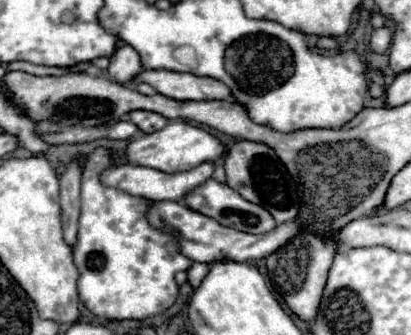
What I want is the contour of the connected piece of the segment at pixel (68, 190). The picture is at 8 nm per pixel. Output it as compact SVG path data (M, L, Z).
M69 163L67 171L59 177L61 183L61 221L63 221L63 239L69 247L77 241L77 221L79 221L79 183L81 167L79 163Z

